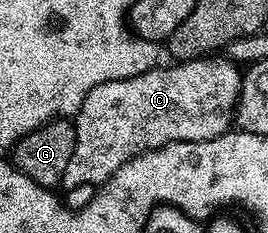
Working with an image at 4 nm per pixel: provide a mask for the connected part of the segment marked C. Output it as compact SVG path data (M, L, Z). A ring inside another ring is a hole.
M212 55L200 60L174 62L169 65L171 68L159 66L144 74L136 74L136 78L104 82L88 90L80 110L72 120L76 130L76 150L72 150L72 162L68 162L68 170L64 170L61 187L82 188L85 184L100 186L116 170L120 170L124 162L140 154L176 142L215 140L217 136L231 131L236 120L236 105L244 88L244 76L238 73L239 65L233 59L218 59L222 58Z

